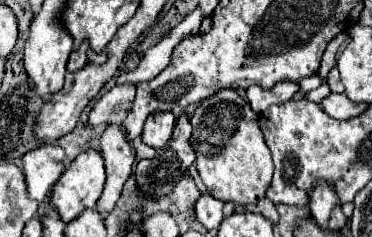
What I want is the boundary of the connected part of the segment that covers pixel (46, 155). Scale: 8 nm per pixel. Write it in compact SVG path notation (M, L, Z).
M39 145L25 153L23 157L23 171L27 179L29 197L39 201L37 216L39 221L45 215L45 197L49 195L53 183L65 171L65 151L61 145Z

